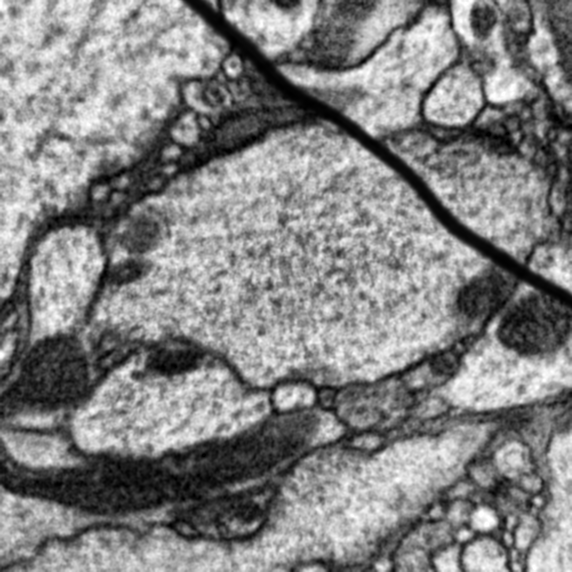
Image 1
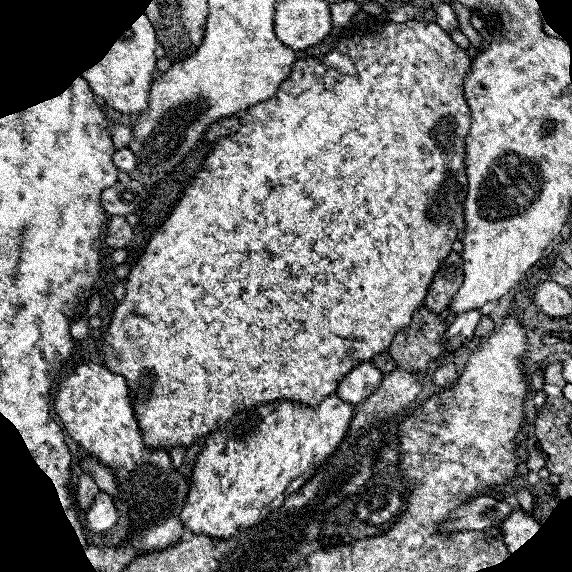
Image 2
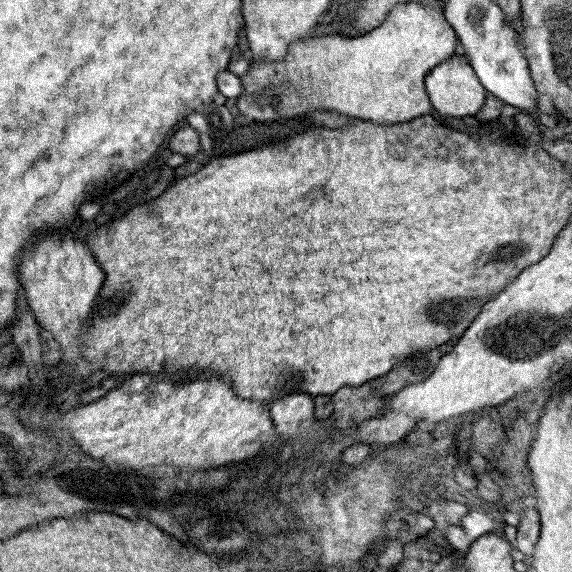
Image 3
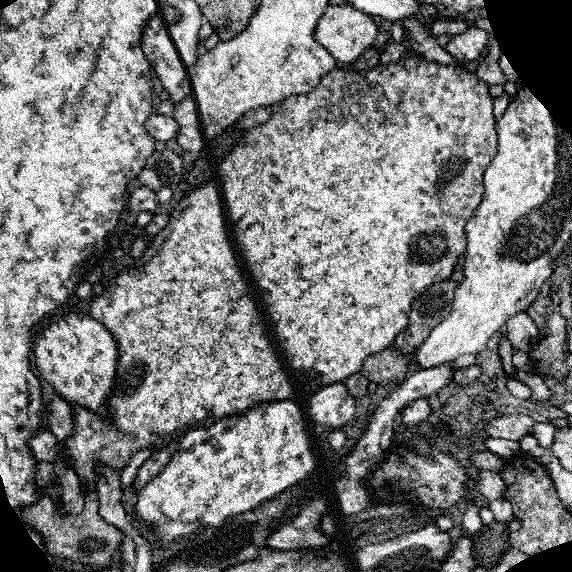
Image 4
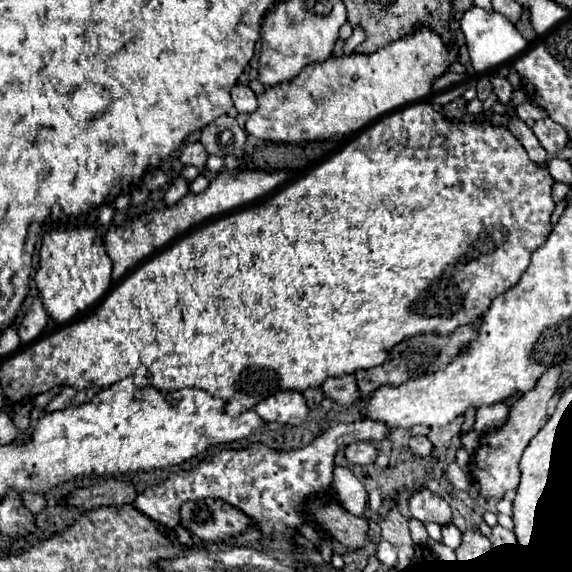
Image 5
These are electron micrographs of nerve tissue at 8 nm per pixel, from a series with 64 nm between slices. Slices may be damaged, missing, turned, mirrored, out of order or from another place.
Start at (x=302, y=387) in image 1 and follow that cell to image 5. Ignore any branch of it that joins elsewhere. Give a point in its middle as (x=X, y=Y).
(x=289, y=407)

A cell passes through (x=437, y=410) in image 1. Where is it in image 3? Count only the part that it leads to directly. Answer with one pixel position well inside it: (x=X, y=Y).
(x=382, y=429)

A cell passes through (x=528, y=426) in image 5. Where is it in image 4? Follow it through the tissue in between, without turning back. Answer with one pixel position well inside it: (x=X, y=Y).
(x=548, y=356)

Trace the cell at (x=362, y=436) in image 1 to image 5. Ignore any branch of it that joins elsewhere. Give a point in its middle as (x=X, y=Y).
(x=361, y=453)

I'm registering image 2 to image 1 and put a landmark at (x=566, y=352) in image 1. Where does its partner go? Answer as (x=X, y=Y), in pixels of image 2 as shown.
(x=542, y=192)

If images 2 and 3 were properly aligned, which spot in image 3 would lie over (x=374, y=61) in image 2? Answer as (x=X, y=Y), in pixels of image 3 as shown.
(x=498, y=163)

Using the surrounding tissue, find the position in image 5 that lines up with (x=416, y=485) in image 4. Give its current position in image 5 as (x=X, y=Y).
(x=330, y=521)

